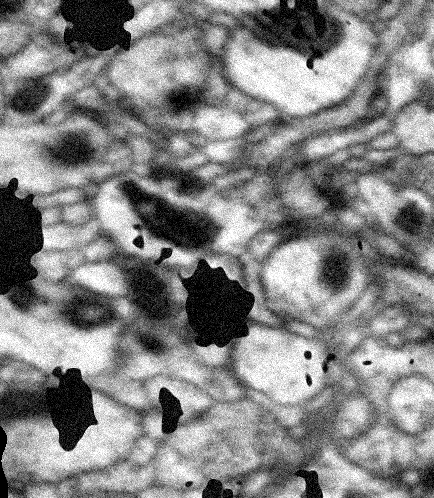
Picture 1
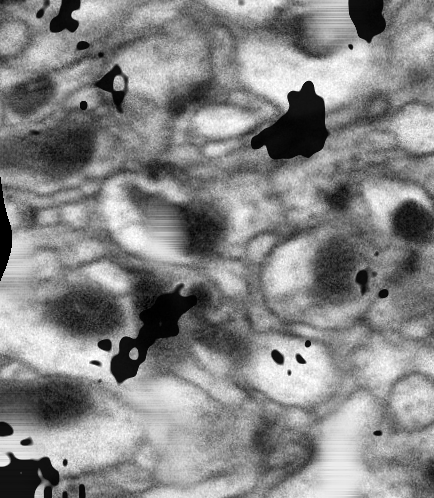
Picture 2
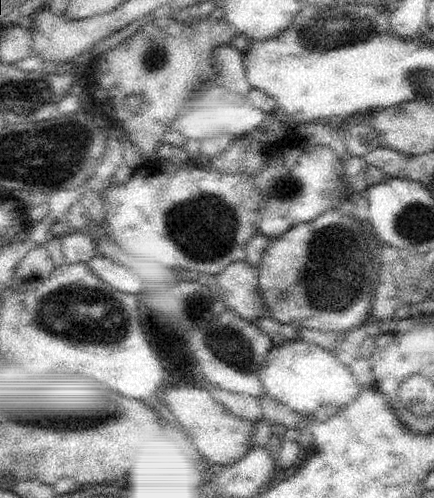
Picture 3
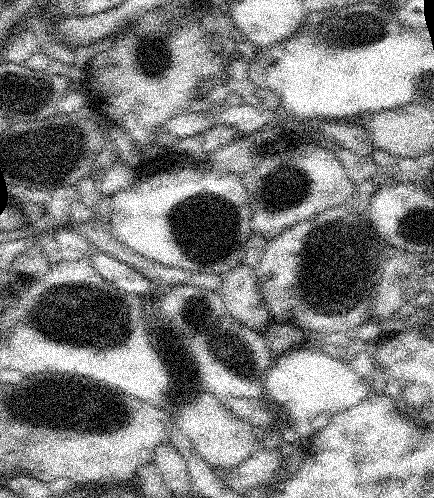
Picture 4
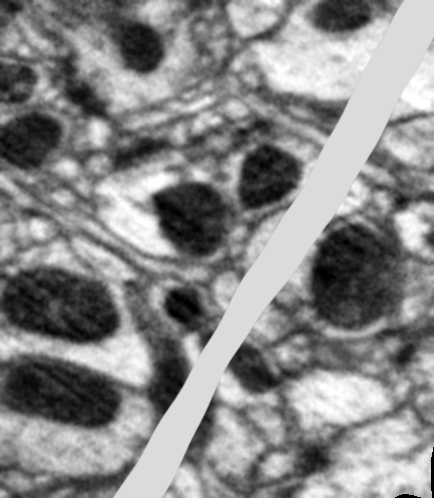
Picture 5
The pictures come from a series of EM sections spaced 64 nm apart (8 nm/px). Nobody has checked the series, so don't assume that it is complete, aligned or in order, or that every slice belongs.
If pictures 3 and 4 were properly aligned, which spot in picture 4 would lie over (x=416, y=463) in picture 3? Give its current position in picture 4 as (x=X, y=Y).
(x=414, y=465)

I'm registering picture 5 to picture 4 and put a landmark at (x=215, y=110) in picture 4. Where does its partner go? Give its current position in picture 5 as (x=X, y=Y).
(x=202, y=101)

